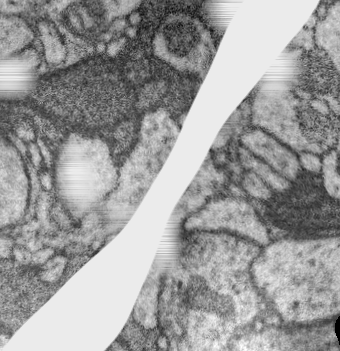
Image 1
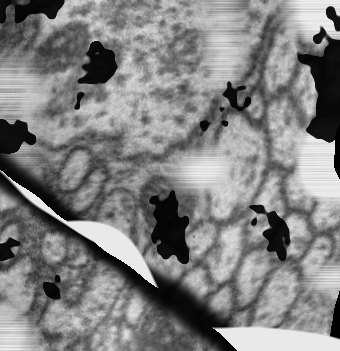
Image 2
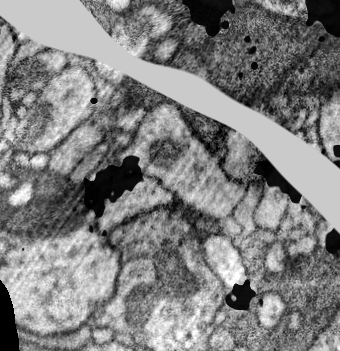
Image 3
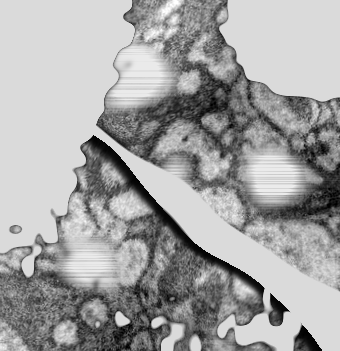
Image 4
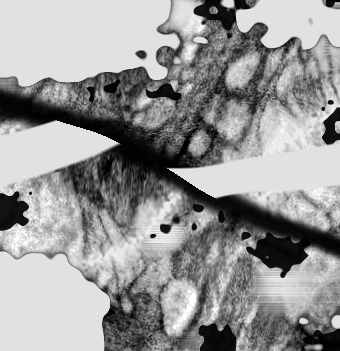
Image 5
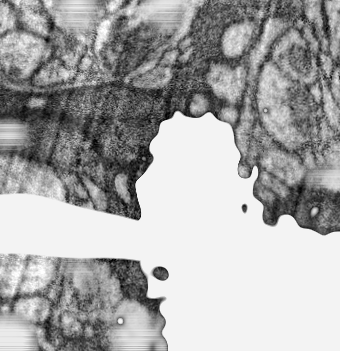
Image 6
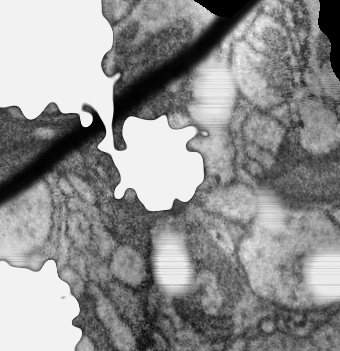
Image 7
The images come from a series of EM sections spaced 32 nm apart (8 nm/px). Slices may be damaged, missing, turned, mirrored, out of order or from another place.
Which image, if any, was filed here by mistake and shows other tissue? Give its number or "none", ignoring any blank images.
2

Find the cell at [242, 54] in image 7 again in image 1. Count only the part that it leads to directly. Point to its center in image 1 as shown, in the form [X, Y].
[275, 108]

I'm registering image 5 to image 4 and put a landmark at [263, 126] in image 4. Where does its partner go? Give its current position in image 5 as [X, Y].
[300, 203]

